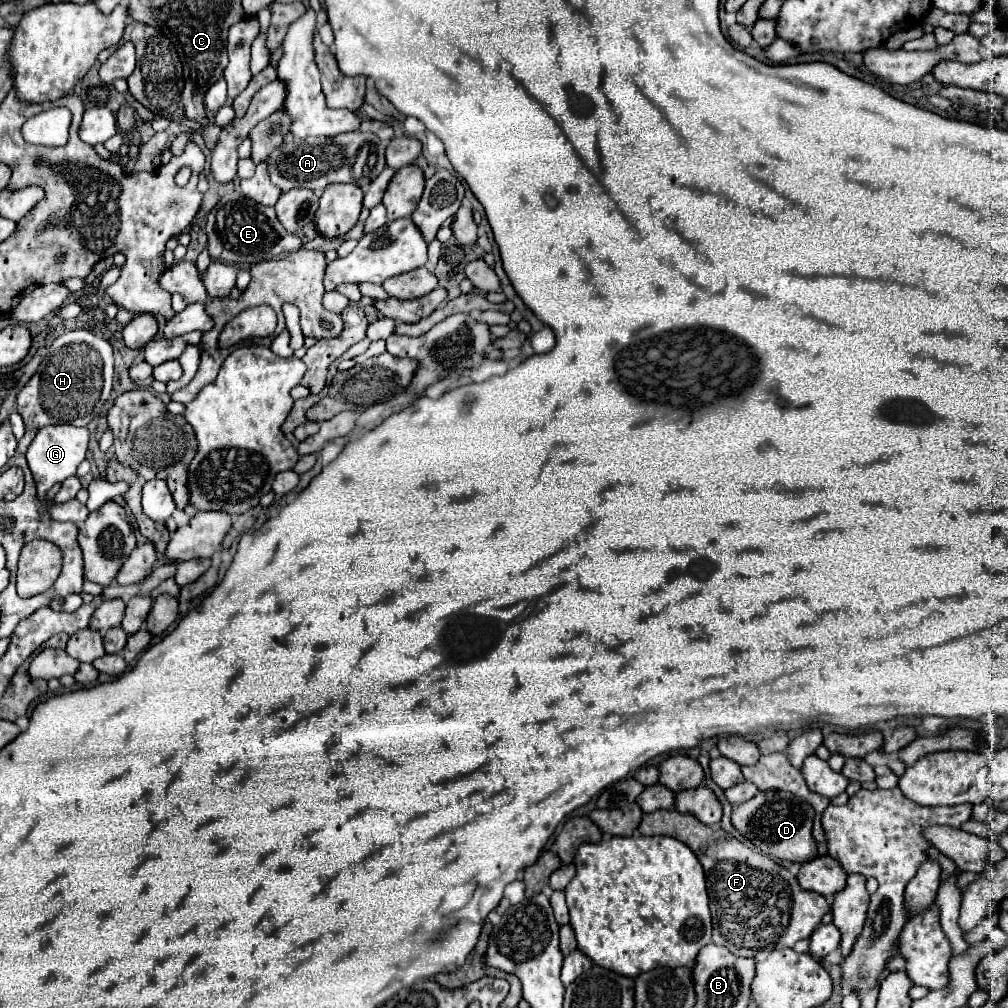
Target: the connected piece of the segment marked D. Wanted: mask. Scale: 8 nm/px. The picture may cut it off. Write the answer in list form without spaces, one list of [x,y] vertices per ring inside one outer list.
[[[759,792],[749,802],[743,802],[733,810],[733,826],[743,838],[753,842],[763,854],[789,860],[789,862],[809,862],[819,856],[817,842],[811,834],[813,830],[813,810],[809,804],[789,792]]]

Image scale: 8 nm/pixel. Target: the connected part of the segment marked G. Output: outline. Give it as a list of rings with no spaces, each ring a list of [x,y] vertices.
[[[59,424],[59,426],[45,426],[37,432],[33,438],[29,450],[27,450],[27,462],[33,472],[35,484],[37,484],[37,494],[45,496],[45,492],[57,484],[63,482],[65,478],[73,476],[77,472],[77,466],[85,458],[87,452],[87,442],[89,442],[89,430],[87,428],[77,428],[71,424]]]

